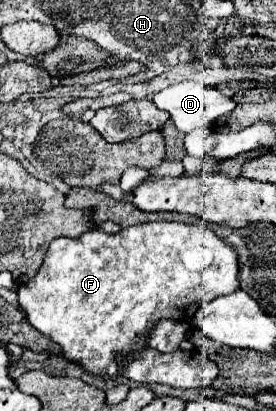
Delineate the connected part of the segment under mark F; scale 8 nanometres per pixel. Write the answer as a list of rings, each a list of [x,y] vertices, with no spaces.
[[[154,221],[120,229],[114,235],[104,231],[88,231],[80,239],[54,239],[44,255],[40,271],[28,283],[18,287],[18,303],[24,309],[30,325],[62,347],[64,359],[108,379],[118,377],[118,353],[128,357],[130,351],[140,351],[146,347],[148,333],[156,321],[192,321],[192,315],[204,303],[216,299],[218,295],[236,291],[236,277],[236,251],[218,239],[214,231],[204,225]]]

